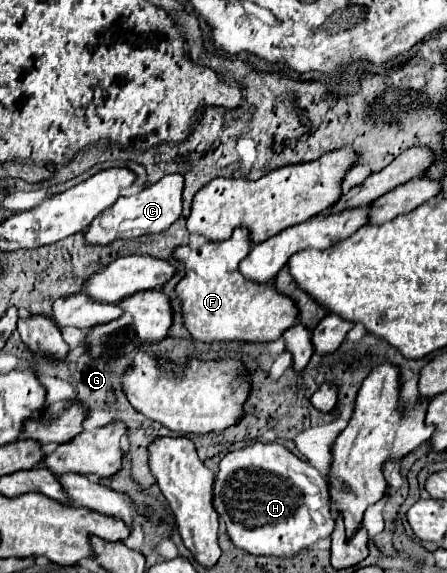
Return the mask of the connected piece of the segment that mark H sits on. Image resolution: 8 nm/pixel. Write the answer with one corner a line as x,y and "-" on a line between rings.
254,442
242,450
228,452
220,460
220,470
214,480
214,508
226,524
226,534
234,546
256,556
296,556
310,544
326,538
334,530
334,516
330,510
330,494
326,478
306,460
294,456
284,446
272,442

